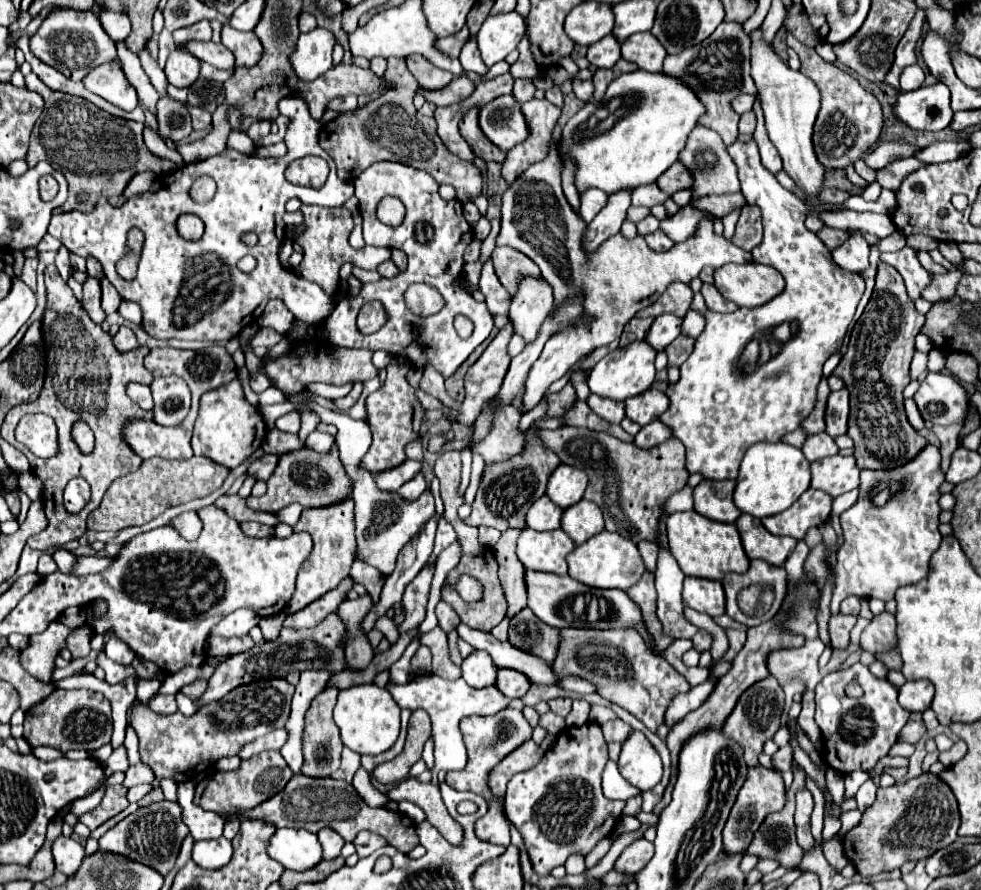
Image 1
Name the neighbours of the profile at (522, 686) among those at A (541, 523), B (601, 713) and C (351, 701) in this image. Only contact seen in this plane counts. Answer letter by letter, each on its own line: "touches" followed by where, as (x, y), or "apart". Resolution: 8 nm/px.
A: apart
B: apart
C: apart

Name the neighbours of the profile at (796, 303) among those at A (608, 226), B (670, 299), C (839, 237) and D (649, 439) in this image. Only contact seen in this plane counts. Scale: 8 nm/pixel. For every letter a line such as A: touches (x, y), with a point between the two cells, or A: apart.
A: apart
B: touches (690, 302)
C: touches (823, 243)
D: touches (667, 426)

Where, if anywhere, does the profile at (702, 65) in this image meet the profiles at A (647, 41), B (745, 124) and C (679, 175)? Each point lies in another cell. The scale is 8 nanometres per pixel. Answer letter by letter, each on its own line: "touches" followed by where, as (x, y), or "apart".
A: touches (663, 62)
B: touches (737, 124)
C: apart

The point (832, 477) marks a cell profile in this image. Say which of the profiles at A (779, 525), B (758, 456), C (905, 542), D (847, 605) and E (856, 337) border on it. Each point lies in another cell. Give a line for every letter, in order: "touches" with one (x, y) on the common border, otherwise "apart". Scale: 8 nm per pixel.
A: touches (822, 491)
B: touches (810, 474)
C: touches (859, 478)
D: apart
E: touches (856, 462)

